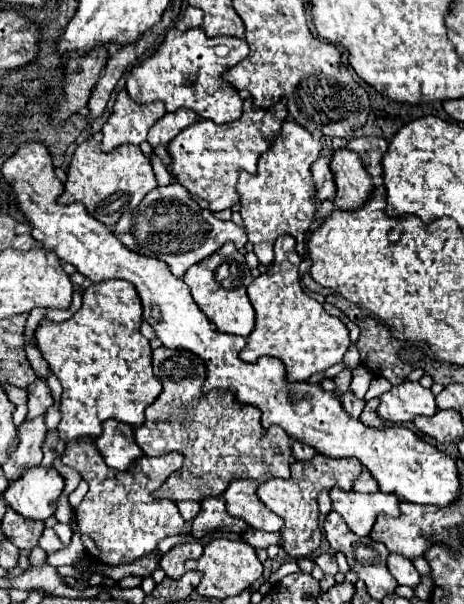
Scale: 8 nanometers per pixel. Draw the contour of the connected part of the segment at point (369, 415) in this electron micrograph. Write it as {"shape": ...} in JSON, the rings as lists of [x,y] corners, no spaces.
{"shape":[[[374,398],[374,400],[368,400],[362,414],[360,414],[360,422],[372,426],[372,428],[382,428],[384,426],[384,420],[376,414],[376,408],[380,404],[380,398]]]}

